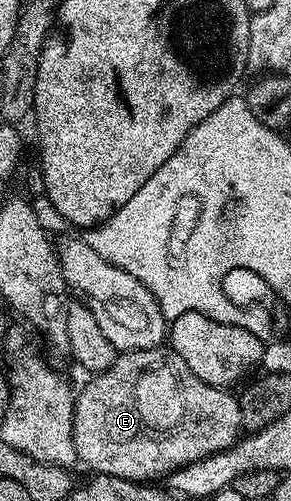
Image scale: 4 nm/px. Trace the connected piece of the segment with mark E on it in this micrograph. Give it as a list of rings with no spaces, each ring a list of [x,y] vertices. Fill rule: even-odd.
[[[161,346],[159,348],[151,348],[150,350],[121,352],[117,355],[116,361],[106,371],[95,373],[89,380],[92,381],[81,392],[79,389],[78,395],[74,400],[72,433],[74,434],[74,446],[76,447],[77,457],[81,461],[85,460],[93,468],[91,470],[93,473],[102,476],[117,476],[123,480],[135,480],[137,482],[151,481],[151,476],[164,478],[178,468],[185,468],[187,464],[198,462],[202,458],[214,455],[216,452],[226,452],[228,447],[236,443],[241,435],[242,421],[240,418],[239,399],[235,395],[231,396],[233,394],[231,391],[215,388],[198,379],[194,374],[194,370],[190,370],[190,366],[186,366],[186,362],[182,362],[182,358],[178,358],[178,354],[173,352],[171,347]]]

